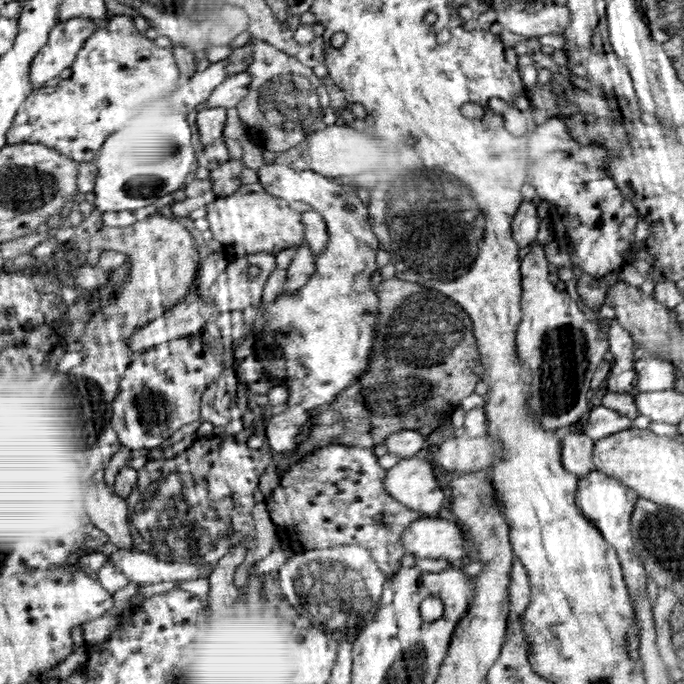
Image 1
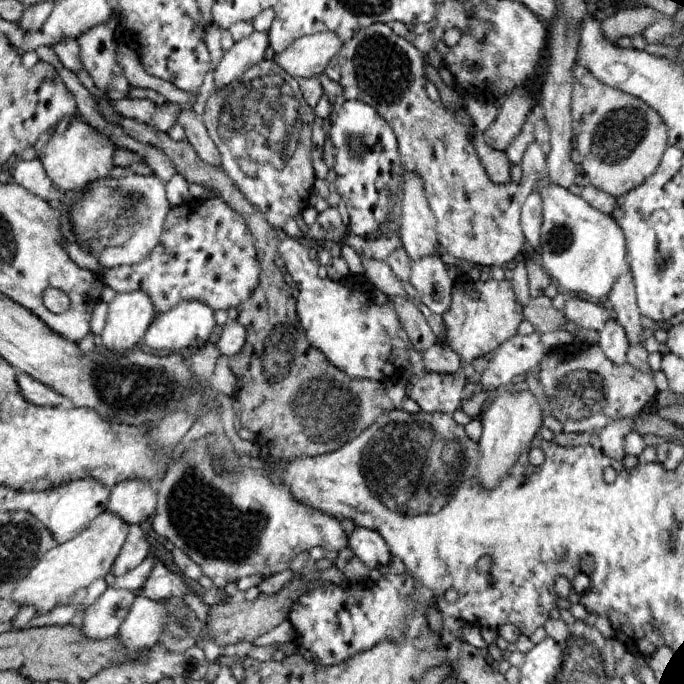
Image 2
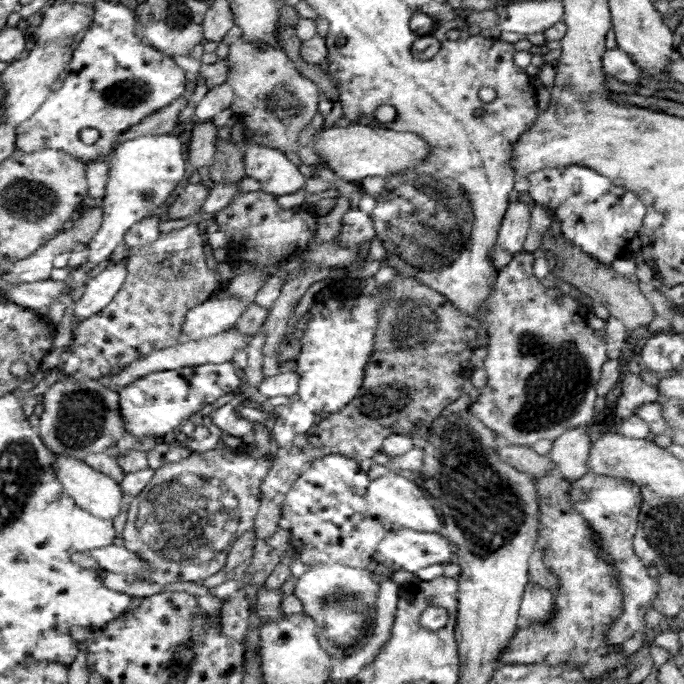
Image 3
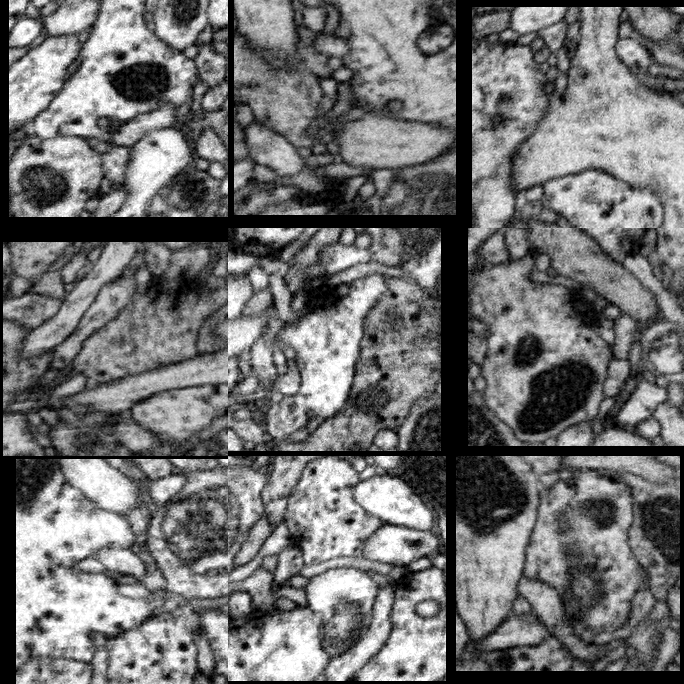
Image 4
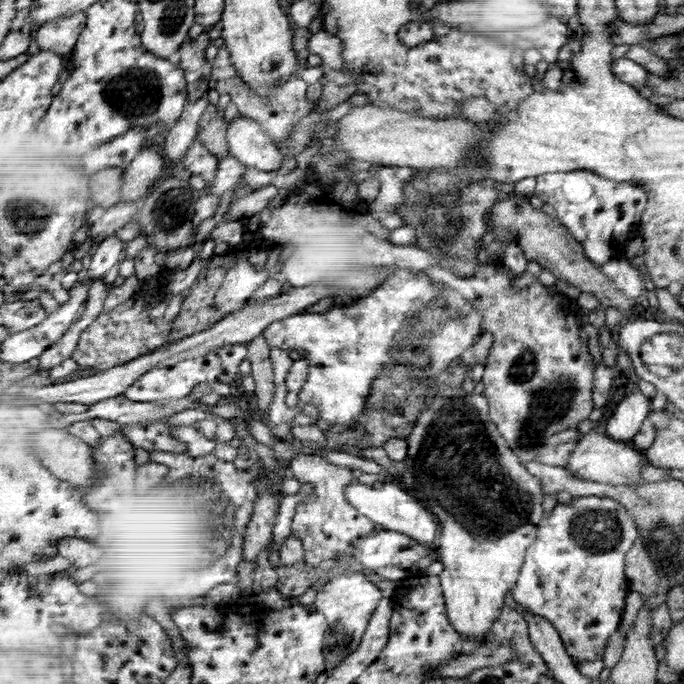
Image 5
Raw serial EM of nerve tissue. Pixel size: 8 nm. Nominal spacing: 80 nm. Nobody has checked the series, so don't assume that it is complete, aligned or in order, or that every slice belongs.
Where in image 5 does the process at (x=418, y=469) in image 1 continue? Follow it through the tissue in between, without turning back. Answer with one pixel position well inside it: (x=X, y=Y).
(x=389, y=506)

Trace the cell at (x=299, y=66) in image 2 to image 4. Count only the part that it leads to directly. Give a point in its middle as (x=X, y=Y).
(x=115, y=491)

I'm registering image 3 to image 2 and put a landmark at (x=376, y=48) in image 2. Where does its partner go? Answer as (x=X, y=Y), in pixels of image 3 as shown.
(x=63, y=432)

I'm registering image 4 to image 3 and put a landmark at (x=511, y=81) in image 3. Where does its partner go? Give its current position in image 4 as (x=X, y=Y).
(x=528, y=80)

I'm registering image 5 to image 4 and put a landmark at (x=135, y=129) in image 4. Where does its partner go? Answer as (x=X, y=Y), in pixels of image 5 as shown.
(x=122, y=144)

